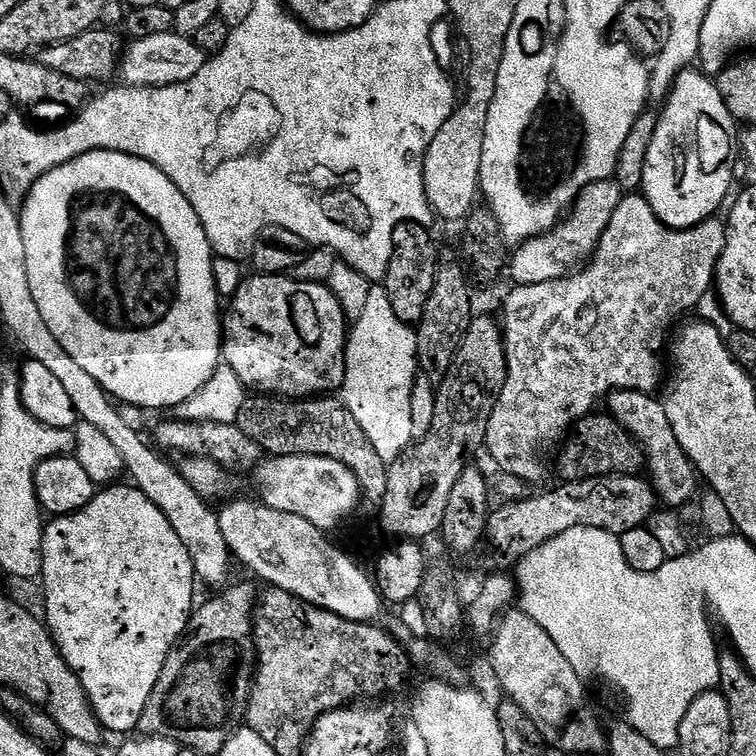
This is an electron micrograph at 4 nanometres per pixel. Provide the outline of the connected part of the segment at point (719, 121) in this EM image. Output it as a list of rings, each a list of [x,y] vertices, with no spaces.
[[[692,66],[684,69],[673,82],[672,92],[663,103],[662,111],[646,154],[642,194],[650,202],[656,217],[666,226],[693,228],[704,220],[713,219],[719,213],[716,211],[723,206],[724,199],[725,204],[729,199],[732,175],[736,172],[736,154],[738,158],[738,121],[730,114],[715,79]]]

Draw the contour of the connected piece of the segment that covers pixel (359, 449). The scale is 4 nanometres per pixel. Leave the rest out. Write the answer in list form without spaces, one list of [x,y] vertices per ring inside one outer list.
[[[252,394],[242,402],[242,410],[238,410],[238,418],[235,423],[242,430],[242,434],[246,434],[246,438],[250,438],[259,448],[264,449],[268,456],[303,454],[305,456],[325,456],[342,462],[358,478],[363,499],[367,503],[368,500],[373,506],[384,503],[388,464],[382,458],[378,458],[378,450],[374,450],[374,446],[370,446],[370,438],[366,438],[362,426],[358,426],[358,418],[354,418],[354,414],[350,414],[343,399],[301,398],[289,400],[267,394]]]

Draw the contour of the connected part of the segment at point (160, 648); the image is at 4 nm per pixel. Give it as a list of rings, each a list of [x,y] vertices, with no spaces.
[[[108,486],[97,491],[93,500],[84,509],[68,516],[57,516],[45,523],[44,571],[42,573],[45,613],[43,612],[43,615],[46,617],[46,627],[52,633],[52,638],[56,641],[62,658],[66,658],[70,670],[78,674],[100,725],[109,733],[128,732],[124,734],[132,734],[139,729],[142,710],[146,710],[146,702],[150,702],[150,694],[158,682],[158,674],[162,674],[162,666],[166,666],[166,658],[170,650],[188,629],[188,617],[194,611],[192,595],[195,594],[196,588],[198,589],[198,581],[194,562],[190,562],[190,554],[186,554],[186,546],[182,546],[178,534],[174,534],[174,526],[166,522],[166,514],[162,514],[162,510],[158,510],[158,506],[154,506],[154,502],[150,502],[150,498],[146,498],[146,494],[139,492],[135,486],[116,487],[120,486]]]

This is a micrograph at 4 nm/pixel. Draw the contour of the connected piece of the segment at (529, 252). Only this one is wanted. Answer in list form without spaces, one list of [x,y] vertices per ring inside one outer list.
[[[609,178],[602,182],[594,182],[580,191],[580,196],[570,209],[570,214],[565,215],[563,221],[552,228],[546,234],[535,236],[533,240],[527,240],[519,245],[510,256],[510,276],[516,279],[517,285],[541,284],[551,280],[560,280],[569,275],[573,270],[579,269],[591,257],[600,244],[600,239],[606,234],[606,228],[610,226],[610,220],[614,218],[614,212],[618,210],[622,199],[622,189],[615,179]]]

